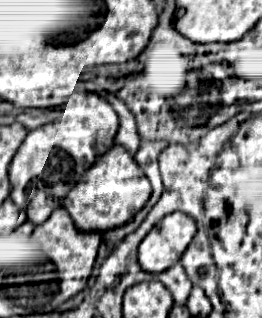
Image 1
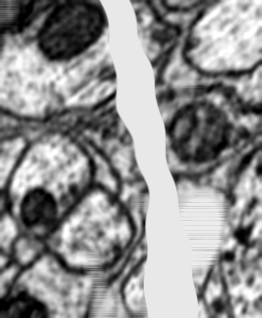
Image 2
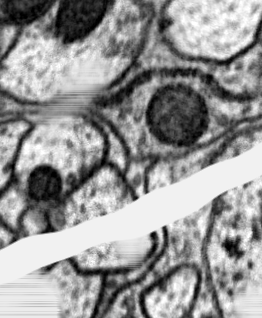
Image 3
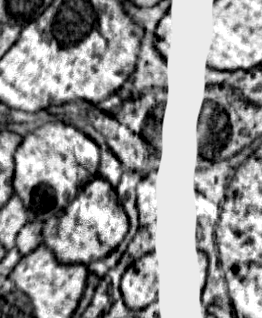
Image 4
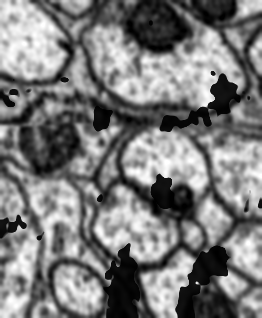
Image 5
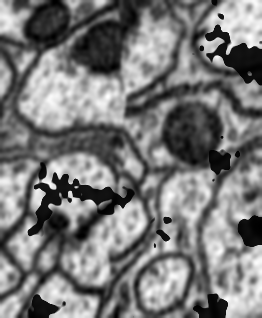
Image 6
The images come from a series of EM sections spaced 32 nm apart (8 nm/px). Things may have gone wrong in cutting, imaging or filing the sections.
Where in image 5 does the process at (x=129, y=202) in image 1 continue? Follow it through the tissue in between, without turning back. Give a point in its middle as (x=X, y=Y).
(x=136, y=235)

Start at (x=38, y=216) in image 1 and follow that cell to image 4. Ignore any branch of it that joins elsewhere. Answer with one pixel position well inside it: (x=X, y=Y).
(x=31, y=237)

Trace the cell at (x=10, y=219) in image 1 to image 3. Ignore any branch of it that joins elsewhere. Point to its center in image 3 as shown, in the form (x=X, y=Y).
(x=11, y=204)

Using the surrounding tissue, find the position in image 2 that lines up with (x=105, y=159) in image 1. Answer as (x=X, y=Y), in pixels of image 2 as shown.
(x=85, y=201)

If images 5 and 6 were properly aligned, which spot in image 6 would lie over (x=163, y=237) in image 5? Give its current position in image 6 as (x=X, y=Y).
(x=74, y=262)

